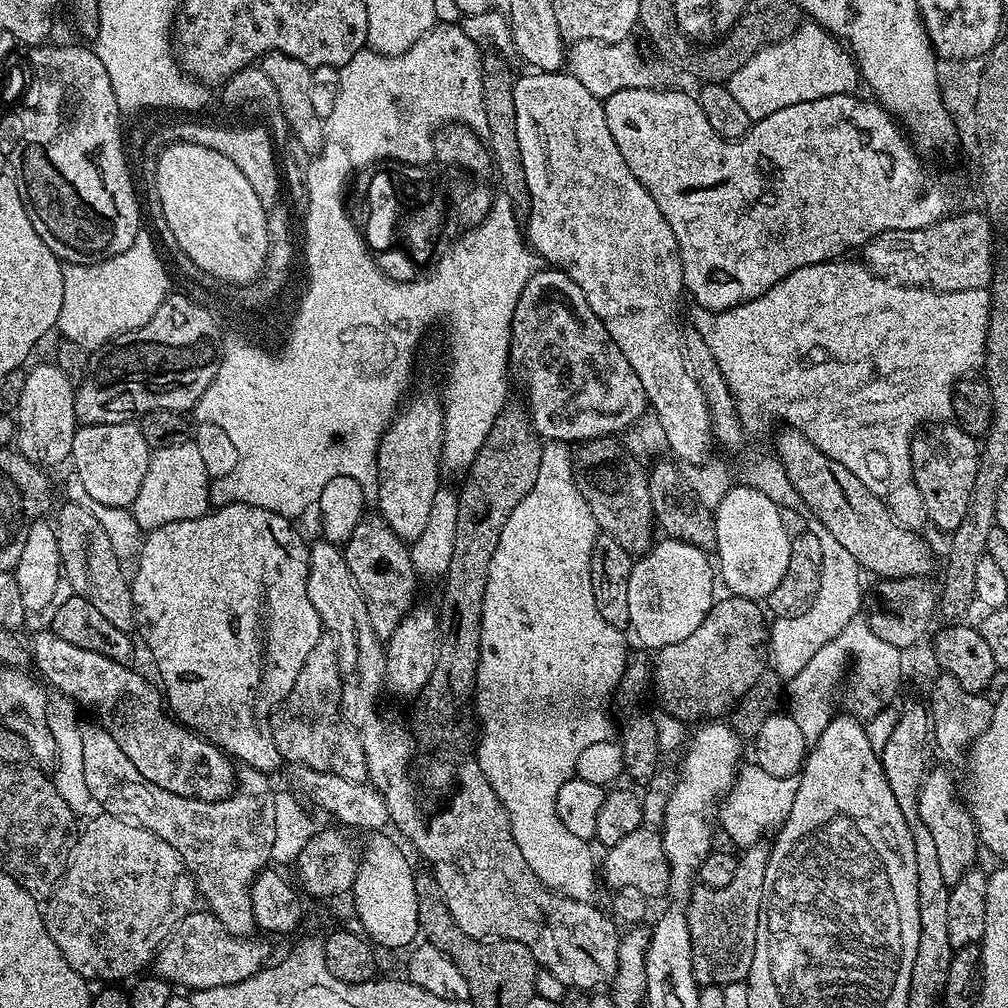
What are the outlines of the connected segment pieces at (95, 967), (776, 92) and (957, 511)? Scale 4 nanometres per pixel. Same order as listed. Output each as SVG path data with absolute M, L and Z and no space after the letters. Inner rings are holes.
M98 814L79 831L63 878L48 897L43 914L47 932L76 973L90 982L120 982L151 963L166 937L193 911L198 893L176 848L123 817Z
M804 22L785 40L758 50L726 83L730 94L755 122L774 114L774 110L782 110L782 106L830 94L853 95L856 87L861 87L862 77L851 51L841 41L819 24Z
M954 422L933 424L917 431L912 437L910 480L918 486L918 494L922 494L929 524L951 534L966 516L974 478L977 477L980 451L981 445L977 437L966 434L966 430L962 430Z

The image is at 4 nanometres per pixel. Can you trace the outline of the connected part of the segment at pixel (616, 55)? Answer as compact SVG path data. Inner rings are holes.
M629 38L622 42L598 42L597 40L578 40L567 49L566 68L590 94L604 101L610 94L618 94L618 90L634 90L635 88L656 88L664 72L655 68L640 53L635 39Z

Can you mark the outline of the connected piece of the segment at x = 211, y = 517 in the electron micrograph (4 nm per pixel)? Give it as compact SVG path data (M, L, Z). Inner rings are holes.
M226 504L209 510L203 516L190 518L182 522L170 522L143 537L144 545L140 548L140 561L136 564L136 573L131 573L132 601L136 607L135 627L140 628L144 640L148 643L148 652L160 671L159 683L166 697L166 703L175 706L180 716L188 723L201 728L212 737L216 747L227 754L233 761L241 765L257 768L269 774L282 764L280 752L274 746L272 731L268 729L268 718L272 709L281 704L294 690L294 682L298 678L298 670L302 670L302 662L306 662L306 654L314 650L314 642L318 642L322 625L318 618L318 610L310 606L308 597L308 550L309 545L292 529L293 521L287 516L279 516L270 510L262 510L258 506L245 504Z

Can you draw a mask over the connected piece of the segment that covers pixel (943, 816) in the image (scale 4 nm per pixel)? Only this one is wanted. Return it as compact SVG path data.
M936 768L925 775L918 798L918 814L922 814L922 822L926 822L926 830L934 837L934 846L938 853L938 867L942 870L942 878L951 885L966 874L976 863L978 837L976 824L969 815L967 807L956 797L952 789L952 778L944 768Z

